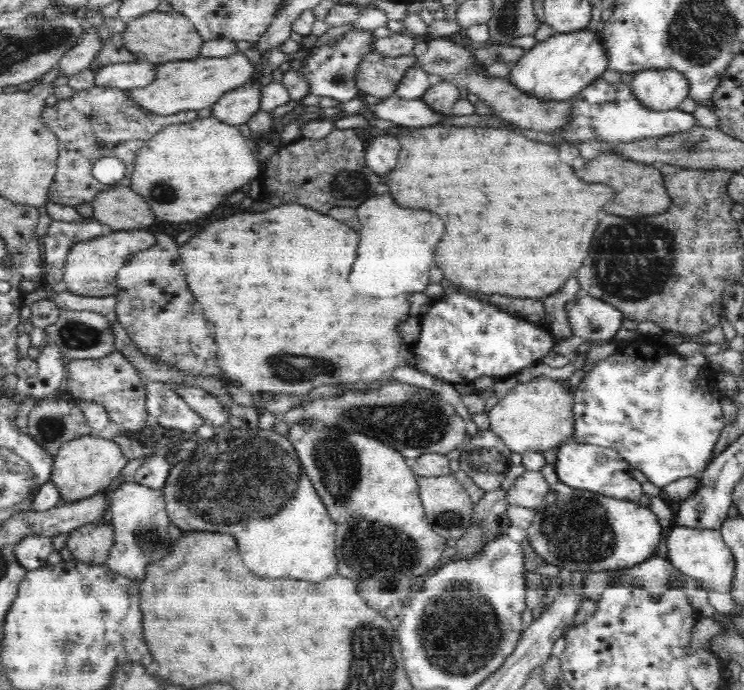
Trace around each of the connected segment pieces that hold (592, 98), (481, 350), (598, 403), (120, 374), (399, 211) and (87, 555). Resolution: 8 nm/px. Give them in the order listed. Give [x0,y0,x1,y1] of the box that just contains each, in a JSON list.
[[555,78,698,151],[414,287,554,383],[563,334,727,489],[67,350,148,431],[350,193,444,296],[67,521,113,564]]

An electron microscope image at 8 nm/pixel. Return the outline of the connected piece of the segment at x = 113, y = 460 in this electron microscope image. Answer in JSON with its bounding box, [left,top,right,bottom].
[50,435,128,502]

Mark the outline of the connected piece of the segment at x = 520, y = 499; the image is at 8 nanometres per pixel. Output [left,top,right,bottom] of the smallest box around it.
[506,471,549,508]

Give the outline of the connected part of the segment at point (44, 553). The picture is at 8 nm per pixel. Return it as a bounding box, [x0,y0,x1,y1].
[12,535,52,570]

